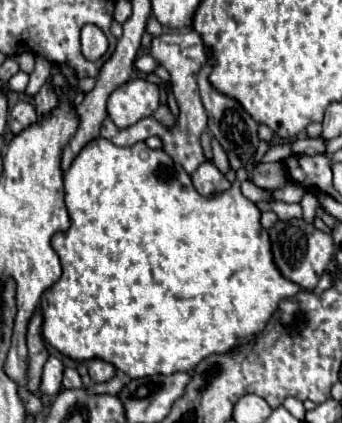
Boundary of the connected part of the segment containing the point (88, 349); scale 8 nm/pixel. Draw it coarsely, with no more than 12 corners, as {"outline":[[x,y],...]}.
{"outline":[[102,137],[64,175],[44,341],[132,379],[300,287],[240,190]]}

